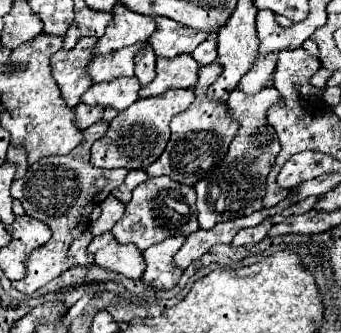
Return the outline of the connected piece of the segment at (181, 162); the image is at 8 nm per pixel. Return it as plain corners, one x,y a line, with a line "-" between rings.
212,63
212,65
204,65
198,71
198,83
194,87
194,103
178,113
172,121
170,121
170,131
172,137
164,149
164,153
160,155
158,161
154,161
146,173
148,177
160,177
160,175
168,175
170,179
184,183
184,185
194,185
198,179
202,179
218,161
224,159
236,131
238,131
238,121
232,119
230,109
226,107
224,101
214,101
214,99
206,99
206,91
208,87
218,79
218,75
222,73
222,65
220,63

